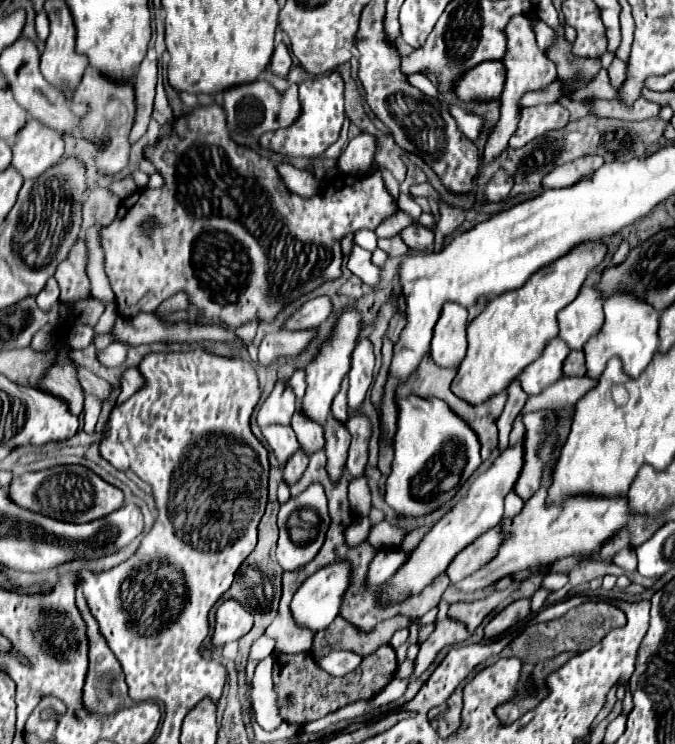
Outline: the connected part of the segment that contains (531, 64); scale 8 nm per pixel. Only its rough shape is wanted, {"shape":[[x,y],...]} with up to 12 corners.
{"shape":[[511,17],[501,117],[485,143],[493,161],[517,129],[519,99],[557,79],[537,47],[539,18]]}

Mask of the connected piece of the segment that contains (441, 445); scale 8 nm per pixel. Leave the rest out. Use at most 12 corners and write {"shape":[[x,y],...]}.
{"shape":[[437,397],[397,399],[385,501],[447,503],[481,465],[479,439]]}

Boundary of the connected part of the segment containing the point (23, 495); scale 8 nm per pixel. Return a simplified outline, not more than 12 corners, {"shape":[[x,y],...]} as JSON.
{"shape":[[81,465],[23,473],[9,499],[69,523],[95,521],[123,493]]}

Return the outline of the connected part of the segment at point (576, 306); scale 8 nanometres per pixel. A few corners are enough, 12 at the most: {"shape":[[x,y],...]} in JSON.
{"shape":[[583,285],[559,315],[569,349],[601,329],[605,295]]}

